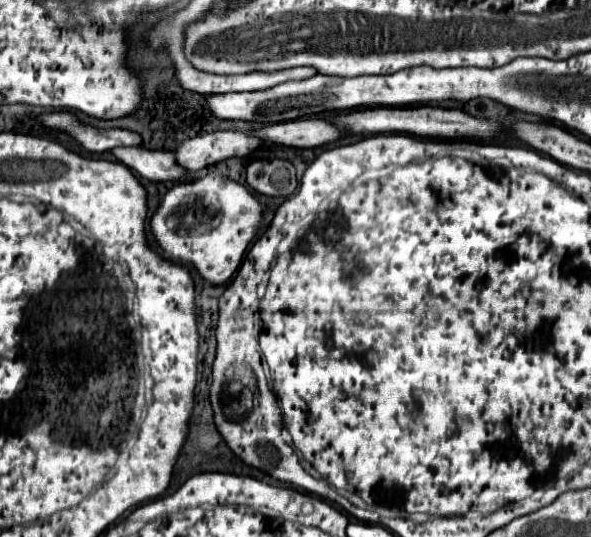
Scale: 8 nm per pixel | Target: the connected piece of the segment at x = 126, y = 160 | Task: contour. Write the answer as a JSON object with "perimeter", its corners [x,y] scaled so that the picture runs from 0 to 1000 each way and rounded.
{"perimeter":[[[201,274],[191,277],[198,300],[235,322],[252,337],[306,337],[316,318],[299,307],[289,281],[252,281],[242,274]]]}

